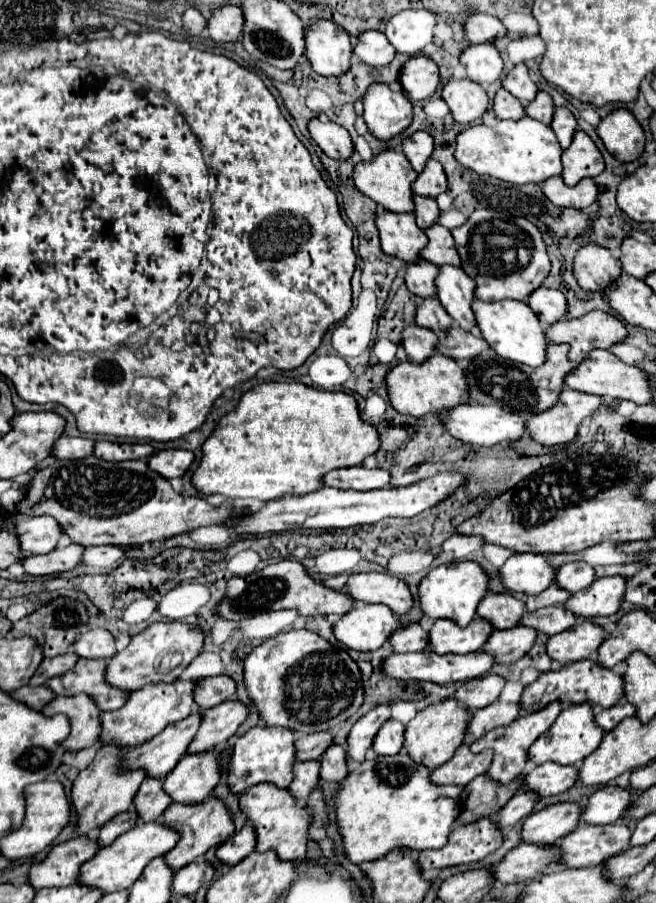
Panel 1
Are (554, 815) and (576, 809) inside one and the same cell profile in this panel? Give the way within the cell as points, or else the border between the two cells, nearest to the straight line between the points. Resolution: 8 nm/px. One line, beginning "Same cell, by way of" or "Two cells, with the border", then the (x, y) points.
Same cell, by way of (563, 809)

